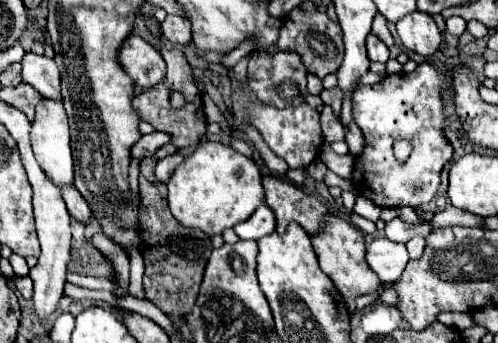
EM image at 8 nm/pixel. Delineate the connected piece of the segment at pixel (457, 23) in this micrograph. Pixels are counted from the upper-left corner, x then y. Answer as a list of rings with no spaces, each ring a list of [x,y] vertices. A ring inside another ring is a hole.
[[[453,16],[453,18],[449,18],[447,20],[447,28],[445,28],[445,32],[447,34],[453,34],[453,36],[461,36],[463,32],[465,32],[465,20],[463,18],[457,18],[457,16]]]

